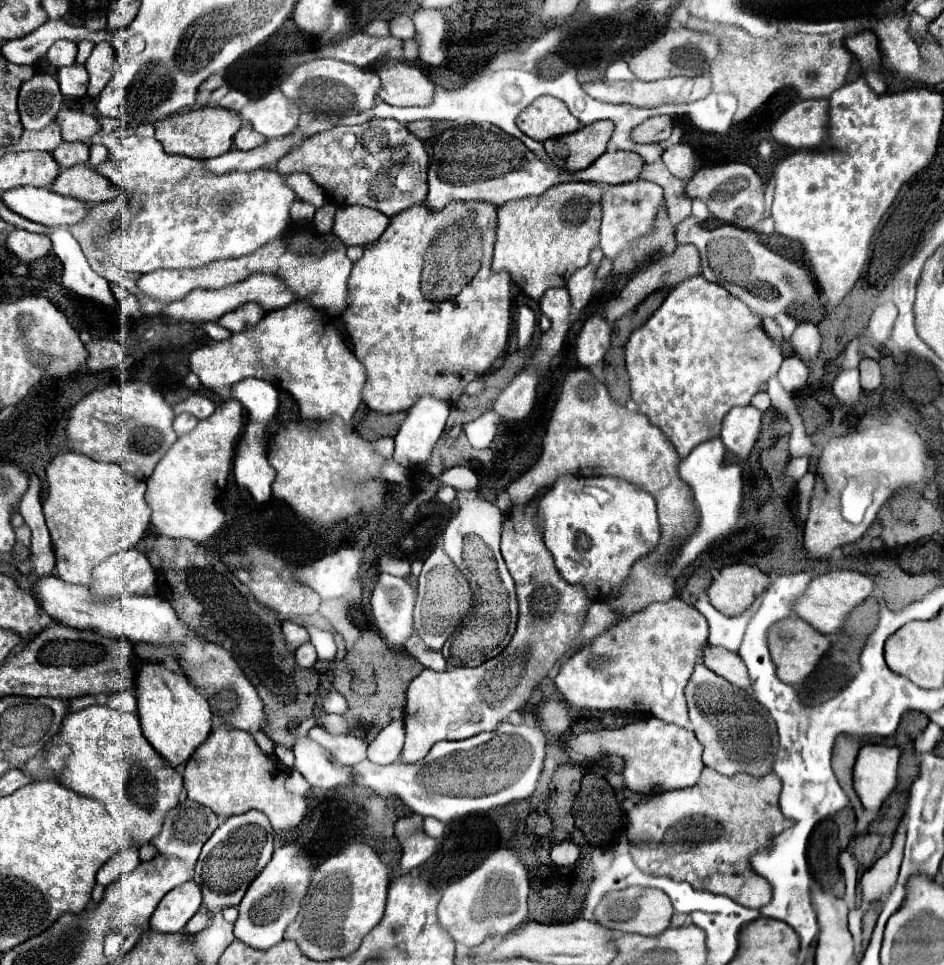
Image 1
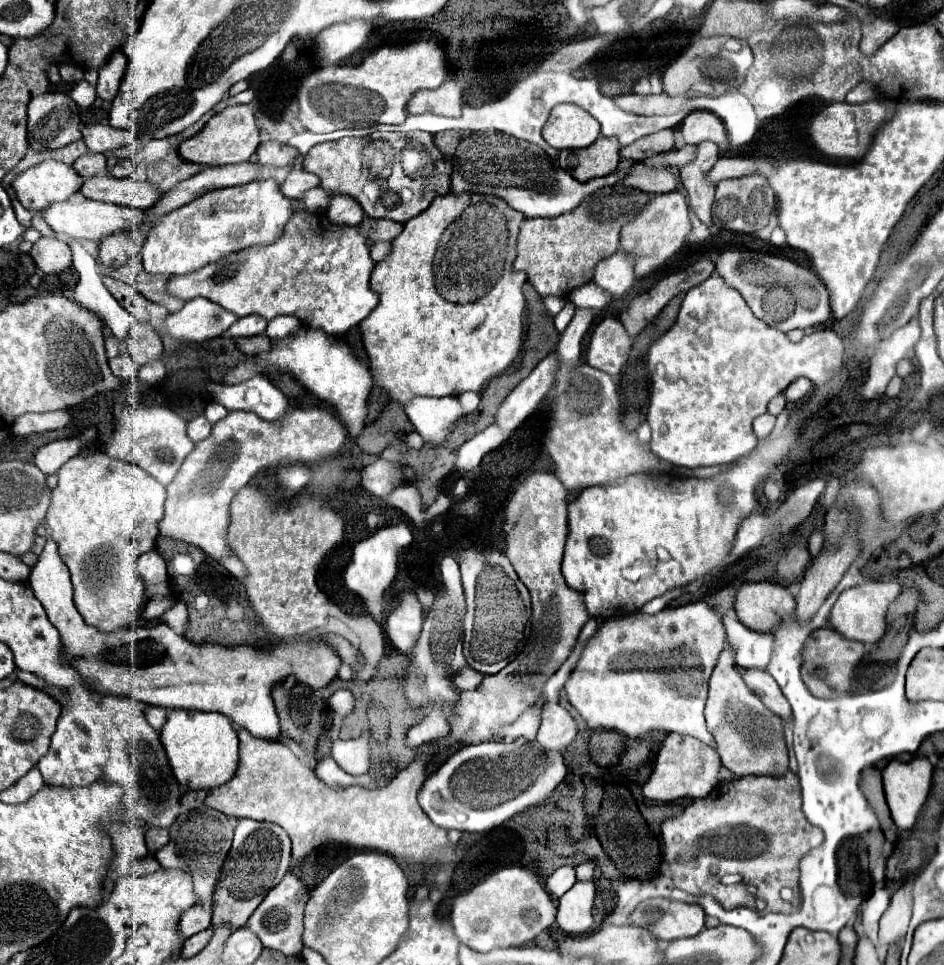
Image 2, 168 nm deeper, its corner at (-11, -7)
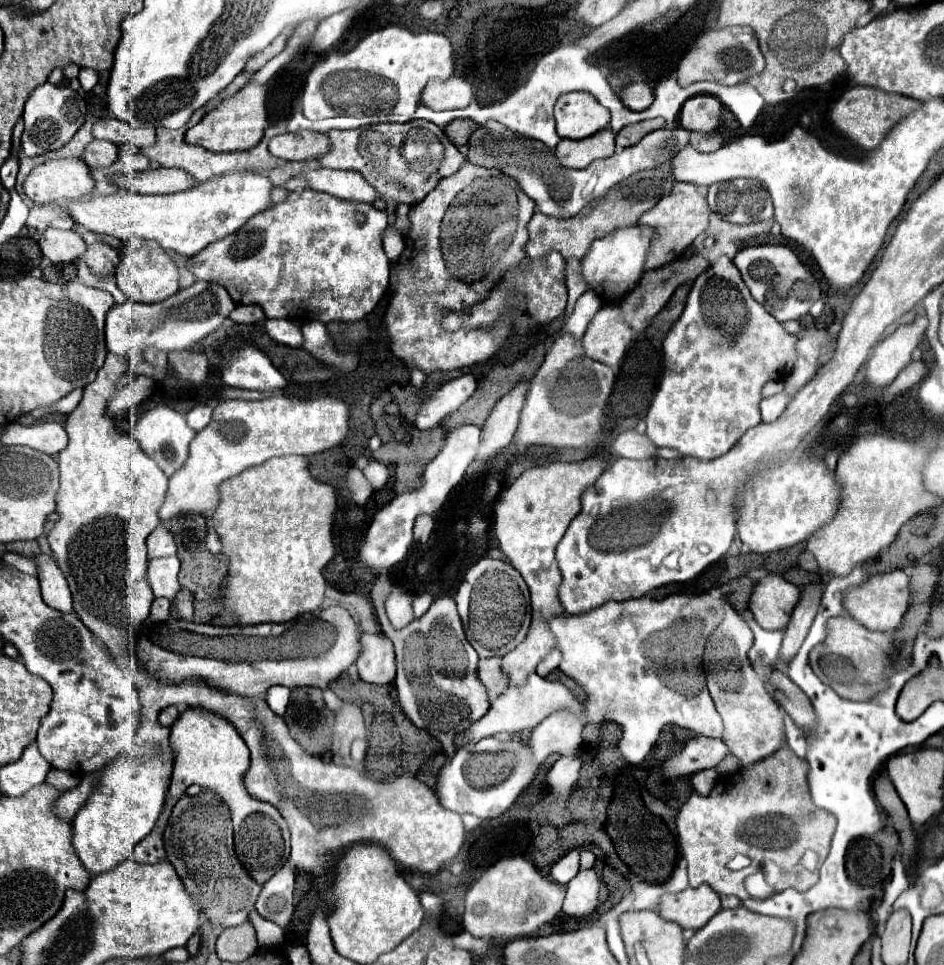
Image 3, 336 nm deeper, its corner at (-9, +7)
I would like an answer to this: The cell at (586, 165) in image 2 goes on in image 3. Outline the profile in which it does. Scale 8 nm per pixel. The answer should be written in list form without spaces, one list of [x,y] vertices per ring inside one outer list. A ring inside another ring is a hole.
[[[604,128],[600,134],[584,140],[562,140],[556,146],[556,158],[566,168],[586,168],[596,158],[614,154],[614,132]]]

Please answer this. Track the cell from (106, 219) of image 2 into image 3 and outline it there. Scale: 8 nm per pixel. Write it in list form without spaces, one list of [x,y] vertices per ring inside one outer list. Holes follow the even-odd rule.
[[[230,172],[210,178],[192,190],[166,194],[166,196],[142,196],[128,192],[124,196],[94,196],[90,200],[70,202],[70,216],[84,228],[108,234],[118,240],[132,236],[142,240],[156,240],[166,250],[174,250],[182,256],[194,256],[210,242],[222,240],[236,232],[248,218],[270,208],[272,182],[260,172]]]

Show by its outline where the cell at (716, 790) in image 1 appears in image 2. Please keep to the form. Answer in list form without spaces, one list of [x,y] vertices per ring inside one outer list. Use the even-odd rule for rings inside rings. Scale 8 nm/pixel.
[[[786,772],[782,778],[746,776],[722,784],[716,790],[726,792],[694,800],[680,816],[662,822],[660,830],[694,832],[694,836],[698,836],[698,832],[762,832],[762,836],[766,836],[766,848],[742,864],[742,874],[700,876],[700,880],[696,880],[696,894],[708,894],[726,910],[732,910],[736,906],[744,906],[746,886],[754,886],[756,898],[766,902],[764,912],[794,912],[800,902],[798,860],[822,844],[822,830],[812,826],[806,816],[802,816],[798,776],[794,772]]]

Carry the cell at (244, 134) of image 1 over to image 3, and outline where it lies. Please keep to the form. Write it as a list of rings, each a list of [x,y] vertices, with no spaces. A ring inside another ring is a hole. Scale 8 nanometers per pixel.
[[[302,130],[298,134],[280,134],[268,142],[270,154],[282,160],[312,160],[330,150],[330,140],[322,132]]]

